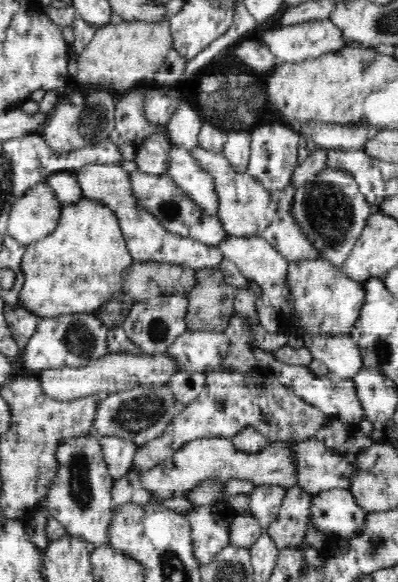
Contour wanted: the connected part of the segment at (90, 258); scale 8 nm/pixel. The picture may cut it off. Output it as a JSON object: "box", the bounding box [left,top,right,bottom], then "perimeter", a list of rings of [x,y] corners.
{"box":[20,198,132,319],"perimeter":[[[82,198],[71,205],[63,205],[57,228],[47,237],[26,247],[24,260],[21,261],[24,281],[20,287],[20,304],[39,319],[95,313],[103,303],[113,300],[117,291],[123,291],[125,272],[132,264],[132,255],[129,254],[116,214],[99,202]]]}

